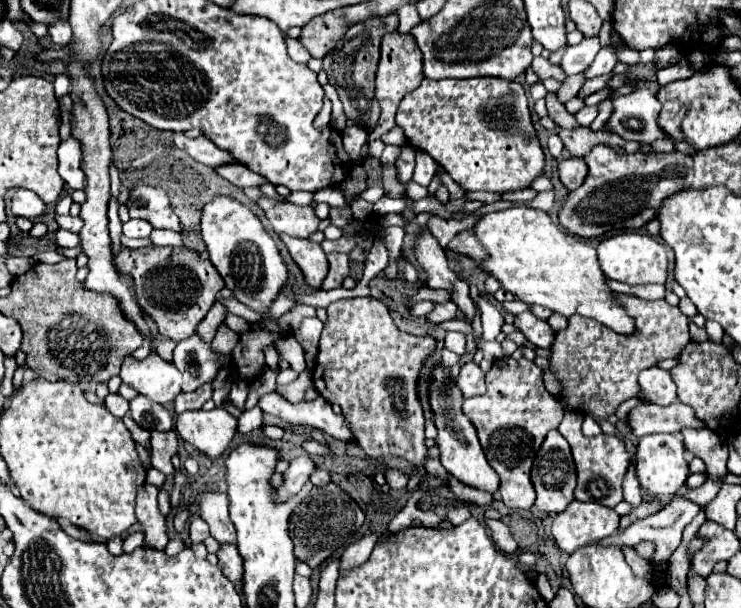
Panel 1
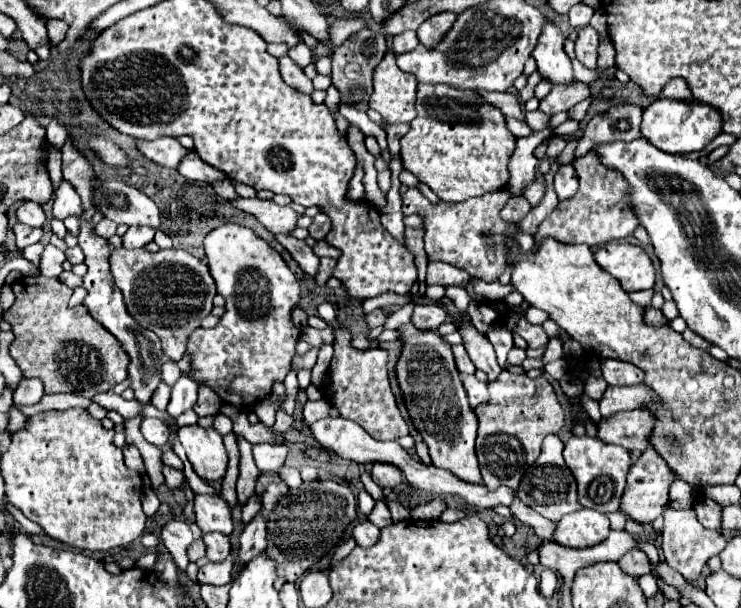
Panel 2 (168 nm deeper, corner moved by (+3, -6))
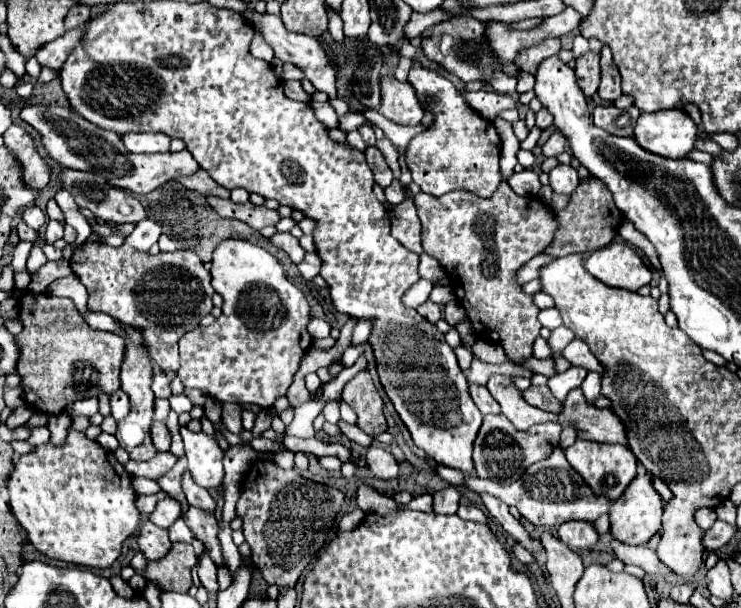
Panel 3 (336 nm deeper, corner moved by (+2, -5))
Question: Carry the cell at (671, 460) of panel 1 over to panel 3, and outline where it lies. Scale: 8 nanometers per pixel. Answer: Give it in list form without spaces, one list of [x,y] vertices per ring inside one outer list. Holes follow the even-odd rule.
[[[651,473],[637,475],[629,483],[629,487],[623,491],[621,499],[617,499],[609,509],[611,533],[613,533],[615,539],[629,543],[629,545],[647,543],[661,527],[661,513],[663,513],[663,499],[653,487],[653,475]]]

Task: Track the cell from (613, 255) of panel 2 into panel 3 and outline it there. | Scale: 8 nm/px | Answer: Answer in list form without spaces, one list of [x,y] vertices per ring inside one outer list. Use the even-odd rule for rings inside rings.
[[[611,243],[593,251],[585,265],[589,273],[611,287],[637,291],[651,281],[651,269],[627,243]]]

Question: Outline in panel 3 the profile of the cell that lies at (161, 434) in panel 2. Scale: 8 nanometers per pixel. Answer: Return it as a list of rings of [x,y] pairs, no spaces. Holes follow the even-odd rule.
[[[153,421],[153,425],[151,425],[151,439],[153,439],[153,445],[157,447],[157,451],[169,451],[169,447],[171,447],[171,433],[169,433],[165,423]]]

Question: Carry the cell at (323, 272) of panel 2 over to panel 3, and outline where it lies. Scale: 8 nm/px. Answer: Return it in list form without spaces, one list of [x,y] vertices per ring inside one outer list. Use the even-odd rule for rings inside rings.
[[[307,253],[303,263],[299,263],[297,267],[299,267],[299,273],[303,275],[303,279],[313,281],[313,277],[317,277],[321,271],[321,257],[317,253]]]

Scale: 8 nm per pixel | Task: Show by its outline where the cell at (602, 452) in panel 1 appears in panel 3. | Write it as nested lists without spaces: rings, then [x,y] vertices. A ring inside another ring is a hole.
[[[577,439],[571,447],[565,449],[565,457],[569,465],[585,479],[591,491],[597,497],[607,497],[609,501],[617,501],[625,487],[637,475],[637,459],[625,445],[609,445],[609,443],[595,443],[587,439]]]

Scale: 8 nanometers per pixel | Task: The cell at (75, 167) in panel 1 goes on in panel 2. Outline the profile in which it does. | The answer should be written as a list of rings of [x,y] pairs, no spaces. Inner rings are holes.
[[[62,180],[60,188],[58,188],[56,194],[54,194],[52,218],[56,218],[56,220],[66,220],[68,216],[80,218],[82,212],[84,212],[84,208],[82,208],[80,196],[76,194],[76,190],[74,190],[66,180]]]

